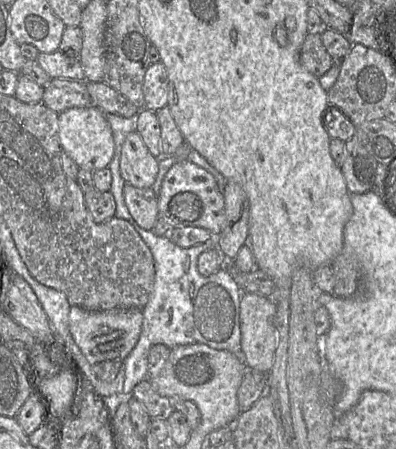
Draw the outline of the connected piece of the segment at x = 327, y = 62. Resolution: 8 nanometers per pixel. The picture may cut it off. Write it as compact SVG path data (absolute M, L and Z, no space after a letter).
M307 33L300 48L299 62L317 78L324 75L332 67L333 60L322 43L321 34Z

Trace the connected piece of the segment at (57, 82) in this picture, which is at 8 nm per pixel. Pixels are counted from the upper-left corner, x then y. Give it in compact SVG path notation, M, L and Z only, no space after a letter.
M54 78L43 88L42 103L57 113L92 105L85 81Z

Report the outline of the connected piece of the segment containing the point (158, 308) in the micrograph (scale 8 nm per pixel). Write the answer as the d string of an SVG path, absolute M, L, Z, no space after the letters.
M106 113L111 127L115 152L108 165L112 174L110 192L116 202L115 216L128 221L149 247L155 266L153 291L144 306L141 333L132 351L124 360L125 378L123 394L132 396L133 388L142 380L147 379L150 371L148 354L155 344L164 344L169 348L178 345L205 344L213 349L227 350L244 361L241 349L240 302L242 292L227 268L221 267L210 276L203 276L197 268L198 257L202 252L216 247L215 237L208 241L183 248L174 244L166 236L158 236L152 230L141 228L132 218L125 204L125 181L120 173L120 156L126 136L136 131L136 119Z

